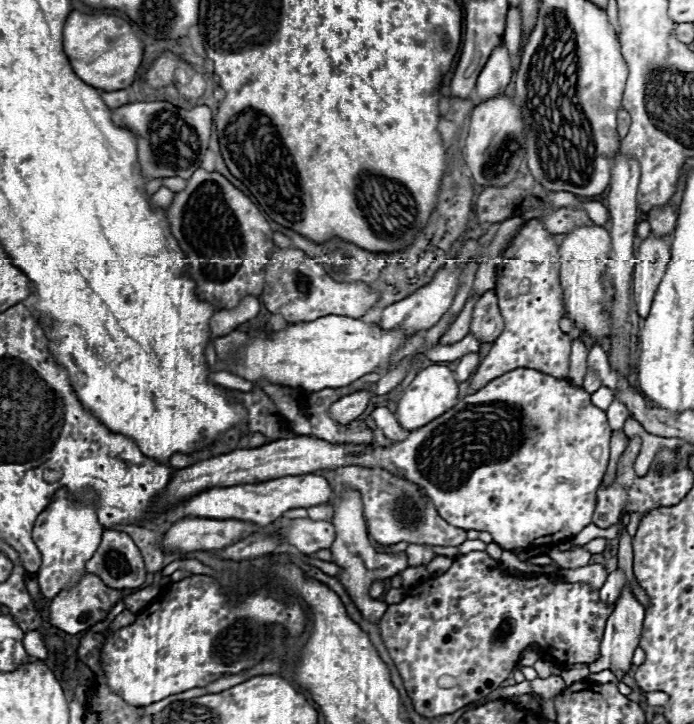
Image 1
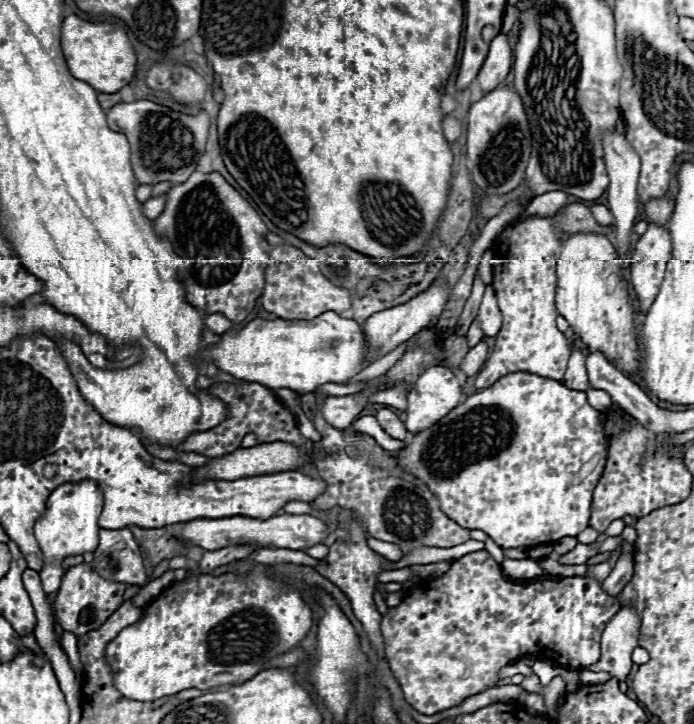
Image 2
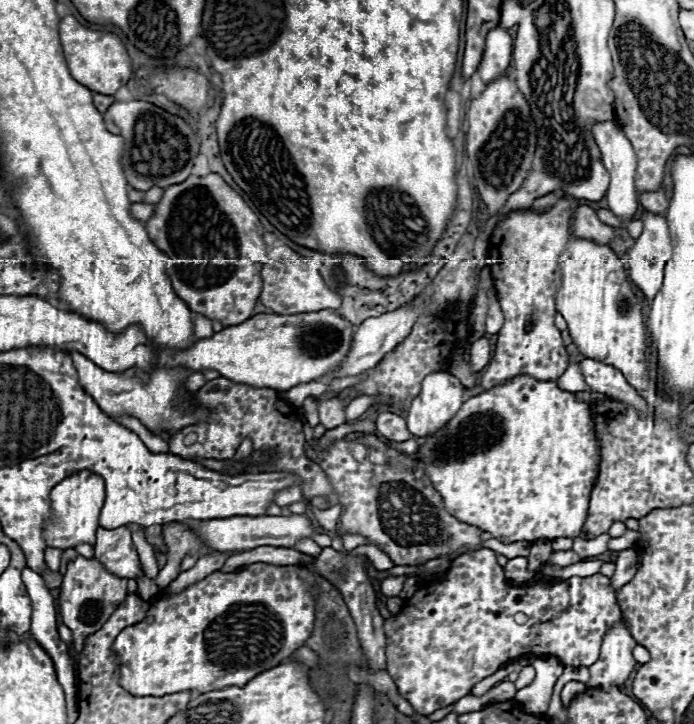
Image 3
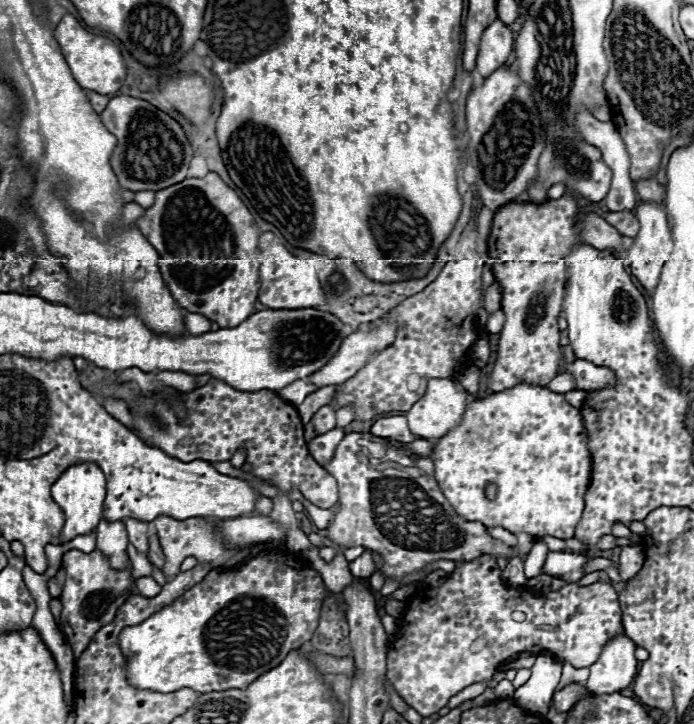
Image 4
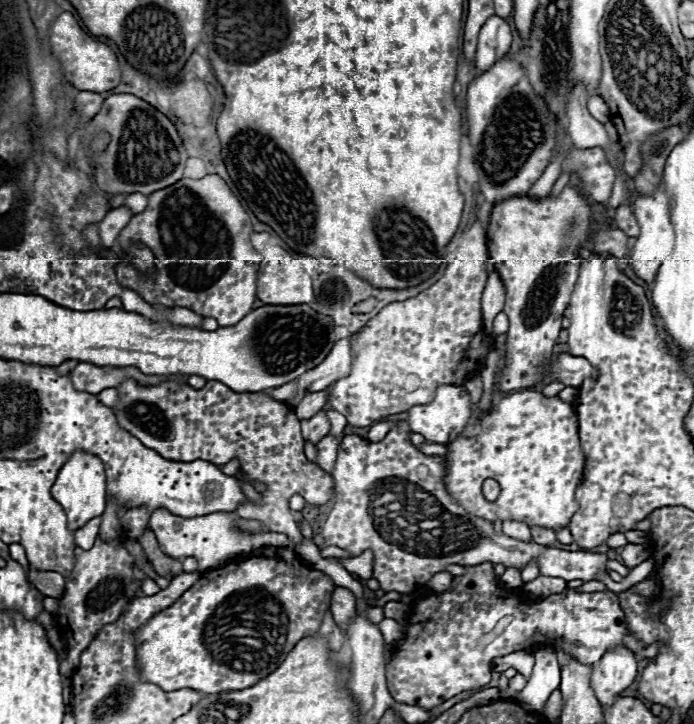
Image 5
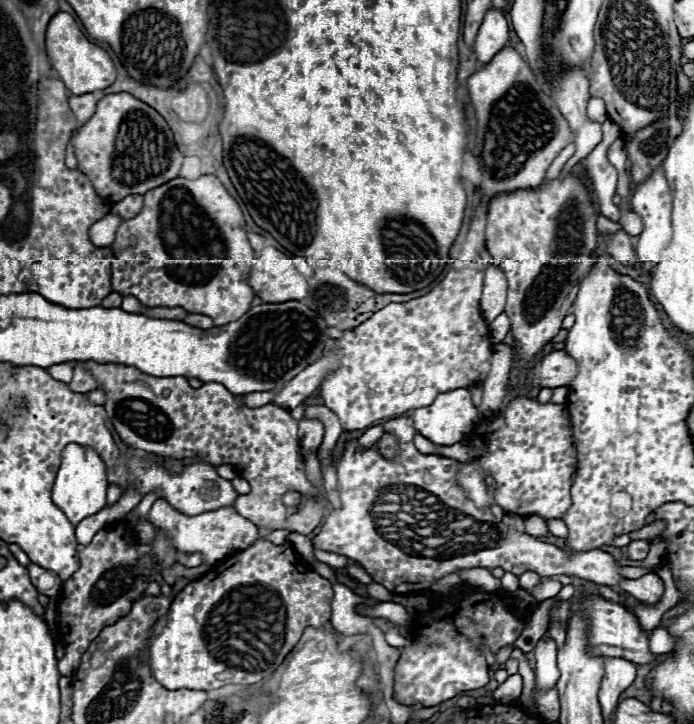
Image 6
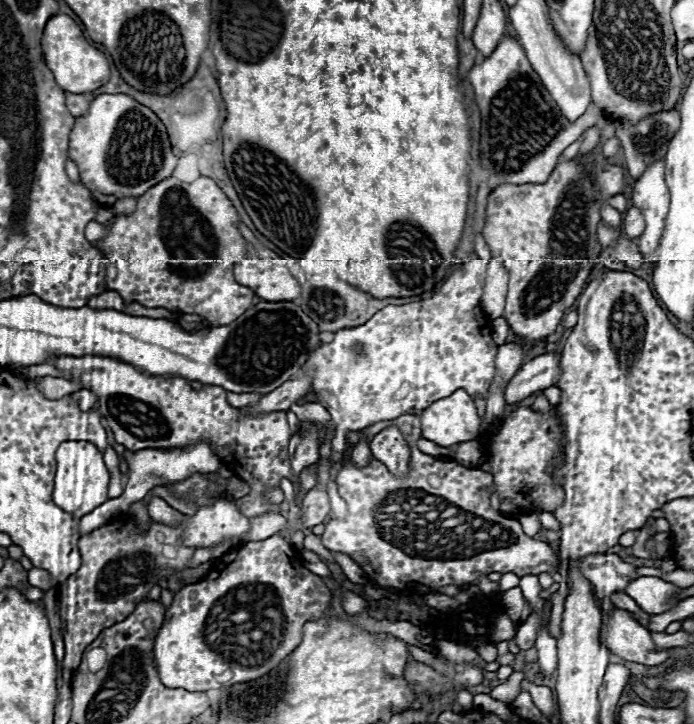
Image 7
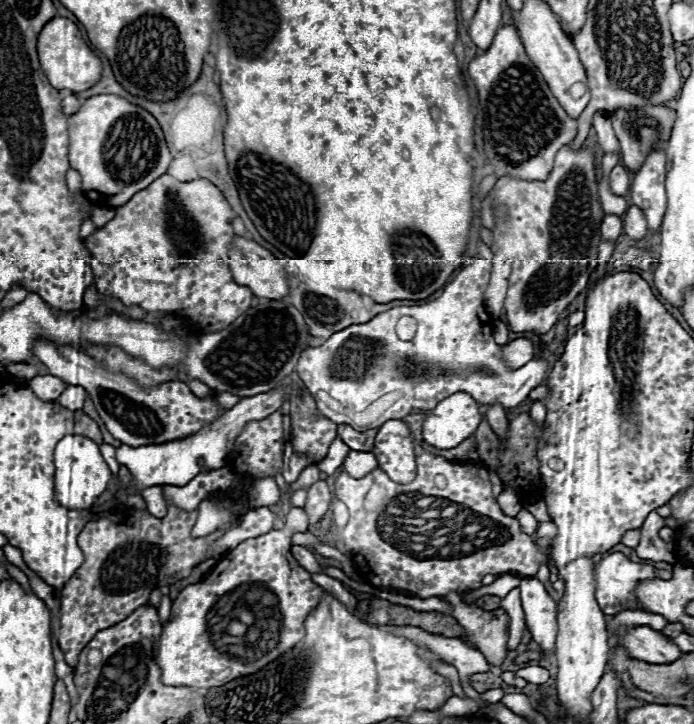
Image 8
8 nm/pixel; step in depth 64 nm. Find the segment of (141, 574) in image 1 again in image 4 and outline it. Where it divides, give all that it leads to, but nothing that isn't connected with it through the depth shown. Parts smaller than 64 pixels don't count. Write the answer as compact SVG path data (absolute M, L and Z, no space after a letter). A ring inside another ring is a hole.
M102 520L98 524L98 542L96 546L108 554L112 566L116 568L126 568L130 566L128 562L128 554L126 554L126 546L128 546L128 536L126 536L126 528L124 522L108 522Z

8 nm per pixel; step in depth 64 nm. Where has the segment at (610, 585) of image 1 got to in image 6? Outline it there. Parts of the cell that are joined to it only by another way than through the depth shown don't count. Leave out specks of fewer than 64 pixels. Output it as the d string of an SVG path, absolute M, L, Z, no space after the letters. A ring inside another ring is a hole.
M632 540L628 544L628 558L632 558L632 560L644 560L648 550L650 550L650 542L648 540Z

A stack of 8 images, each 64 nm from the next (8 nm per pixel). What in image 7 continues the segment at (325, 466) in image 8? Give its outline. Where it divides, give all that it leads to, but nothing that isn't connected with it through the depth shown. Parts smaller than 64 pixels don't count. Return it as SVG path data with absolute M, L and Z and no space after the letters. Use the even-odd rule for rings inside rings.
M468 254L432 298L404 306L386 306L384 310L376 312L366 324L338 330L332 342L322 344L314 352L310 352L308 360L302 366L302 372L312 378L312 390L320 398L318 404L322 404L328 410L336 426L336 434L332 438L332 452L328 460L330 464L336 464L346 458L344 436L348 430L364 430L382 420L396 420L408 410L426 410L430 404L434 404L440 398L446 398L458 388L464 388L472 398L488 398L488 390L496 376L498 346L492 340L490 320L480 308L484 284L486 264L476 260L474 254ZM404 322L412 322L412 334L404 334ZM542 354L526 362L506 384L504 384L504 400L514 406L528 398L530 394L554 386L554 380L560 374L560 360L556 354Z

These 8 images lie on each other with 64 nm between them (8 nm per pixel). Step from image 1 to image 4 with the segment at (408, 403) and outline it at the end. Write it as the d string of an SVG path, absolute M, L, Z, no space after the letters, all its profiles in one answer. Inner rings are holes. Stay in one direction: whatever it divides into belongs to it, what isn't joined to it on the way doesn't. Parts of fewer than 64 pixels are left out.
M444 378L444 380L428 382L426 394L420 398L420 402L416 402L406 412L410 432L420 438L426 438L426 440L438 440L442 436L446 436L452 428L456 428L460 424L464 410L466 410L466 402L468 402L468 392L460 386L458 380Z

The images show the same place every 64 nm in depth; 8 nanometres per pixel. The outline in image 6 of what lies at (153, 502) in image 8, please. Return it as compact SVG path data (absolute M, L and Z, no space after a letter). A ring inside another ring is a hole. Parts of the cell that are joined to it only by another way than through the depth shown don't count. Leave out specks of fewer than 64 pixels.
M156 500L148 512L148 520L164 530L168 534L168 538L172 538L172 548L174 550L180 550L180 552L200 552L204 556L204 564L216 564L218 560L224 560L226 556L230 556L232 552L238 552L238 550L244 550L248 548L254 540L258 540L258 530L256 530L256 524L252 524L250 520L242 518L234 506L222 506L218 510L208 510L208 512L202 512L202 514L196 514L194 518L192 516L186 516L186 514L180 514L178 510L174 510L166 500Z

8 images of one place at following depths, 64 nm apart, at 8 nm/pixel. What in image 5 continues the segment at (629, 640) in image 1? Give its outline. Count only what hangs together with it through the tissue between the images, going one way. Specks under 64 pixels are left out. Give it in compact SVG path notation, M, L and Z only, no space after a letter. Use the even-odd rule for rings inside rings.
M628 648L606 652L594 666L592 686L602 706L612 706L616 696L636 680L636 658Z

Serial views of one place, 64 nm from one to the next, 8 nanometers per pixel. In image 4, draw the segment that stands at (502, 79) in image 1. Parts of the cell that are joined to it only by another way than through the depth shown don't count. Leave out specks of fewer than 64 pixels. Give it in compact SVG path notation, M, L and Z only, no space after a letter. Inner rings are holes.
M494 20L482 34L480 38L480 48L478 48L478 58L476 58L476 70L486 78L492 74L492 70L498 70L506 58L512 52L512 32L502 20Z

